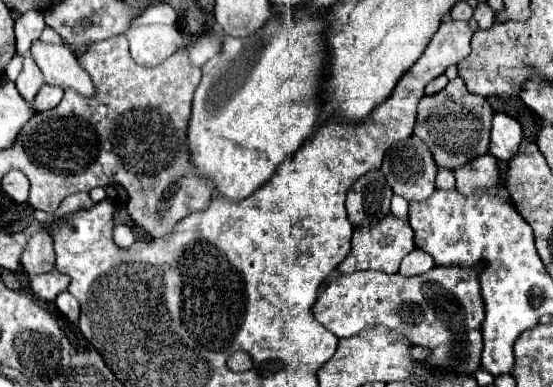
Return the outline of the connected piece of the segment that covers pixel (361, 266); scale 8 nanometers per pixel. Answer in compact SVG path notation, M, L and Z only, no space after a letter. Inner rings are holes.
M394 214L384 216L378 224L370 224L370 228L354 228L352 250L346 260L338 266L340 274L352 274L358 270L382 270L388 274L398 272L398 266L406 254L414 250L414 232L408 220L398 218Z

